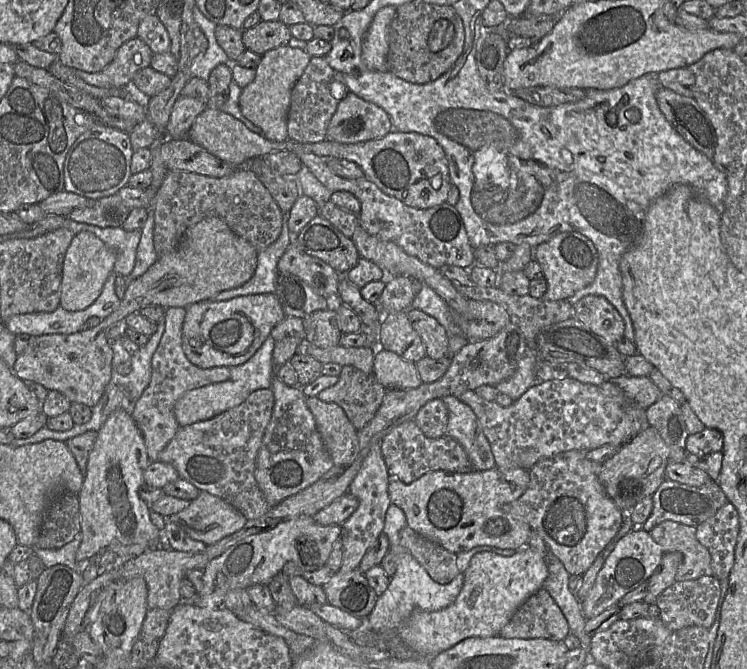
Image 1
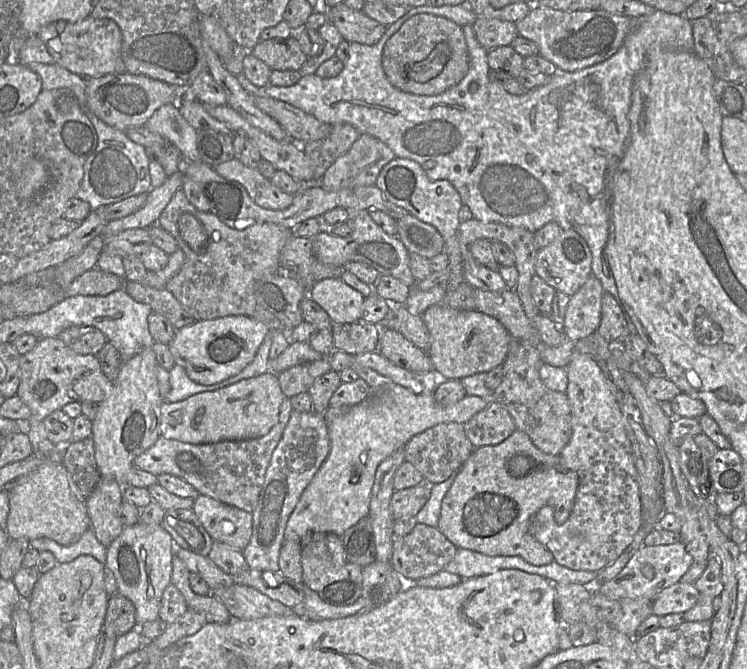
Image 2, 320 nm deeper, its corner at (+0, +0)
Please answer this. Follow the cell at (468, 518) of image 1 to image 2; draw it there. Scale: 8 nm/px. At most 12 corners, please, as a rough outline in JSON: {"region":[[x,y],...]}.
{"region":[[516,429],[474,449],[437,528],[457,548],[554,556],[530,534],[563,524],[578,474]]}

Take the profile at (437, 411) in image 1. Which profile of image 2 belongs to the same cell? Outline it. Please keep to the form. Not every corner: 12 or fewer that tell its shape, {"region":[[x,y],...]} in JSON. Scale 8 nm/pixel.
{"region":[[441,423],[405,445],[424,482],[458,472],[474,449],[463,424]]}

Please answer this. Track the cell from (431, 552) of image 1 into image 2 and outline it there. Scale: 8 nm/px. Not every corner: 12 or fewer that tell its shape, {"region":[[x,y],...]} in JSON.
{"region":[[417,523],[395,538],[391,565],[404,580],[443,570],[458,548]]}

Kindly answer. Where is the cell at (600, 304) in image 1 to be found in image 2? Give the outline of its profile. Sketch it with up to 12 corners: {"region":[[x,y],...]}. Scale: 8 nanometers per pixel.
{"region":[[608,292],[596,330],[608,343],[629,334],[623,310]]}

